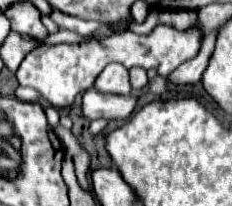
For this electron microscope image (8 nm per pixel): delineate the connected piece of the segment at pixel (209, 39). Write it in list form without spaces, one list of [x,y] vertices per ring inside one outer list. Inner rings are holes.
[[[216,31],[204,35],[204,43],[200,47],[200,53],[193,59],[182,63],[176,69],[172,71],[170,77],[168,77],[168,82],[176,85],[181,84],[192,84],[201,80],[202,73],[208,65],[208,59],[210,59],[210,53],[212,53],[212,47],[214,47],[214,37],[216,37]],[[190,75],[190,77],[188,77]],[[184,79],[184,81],[182,81]]]

